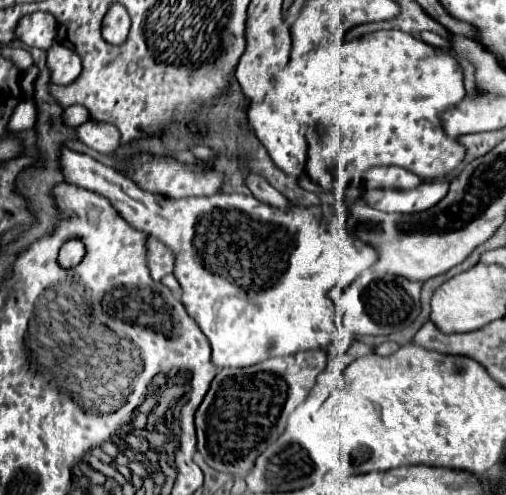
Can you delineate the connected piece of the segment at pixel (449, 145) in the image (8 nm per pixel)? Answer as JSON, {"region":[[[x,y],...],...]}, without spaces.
{"region":[[[378,30],[358,38],[356,42],[336,42],[324,38],[314,50],[302,54],[298,60],[290,60],[274,90],[264,96],[262,102],[272,106],[282,104],[304,104],[304,116],[298,114],[296,120],[302,126],[316,128],[316,142],[308,148],[306,174],[318,182],[324,170],[332,168],[354,168],[366,174],[374,166],[402,166],[424,180],[438,180],[456,170],[466,148],[458,138],[450,138],[442,128],[440,114],[446,108],[456,106],[464,98],[462,70],[450,52],[428,46],[422,40],[406,34],[402,30]]]}

